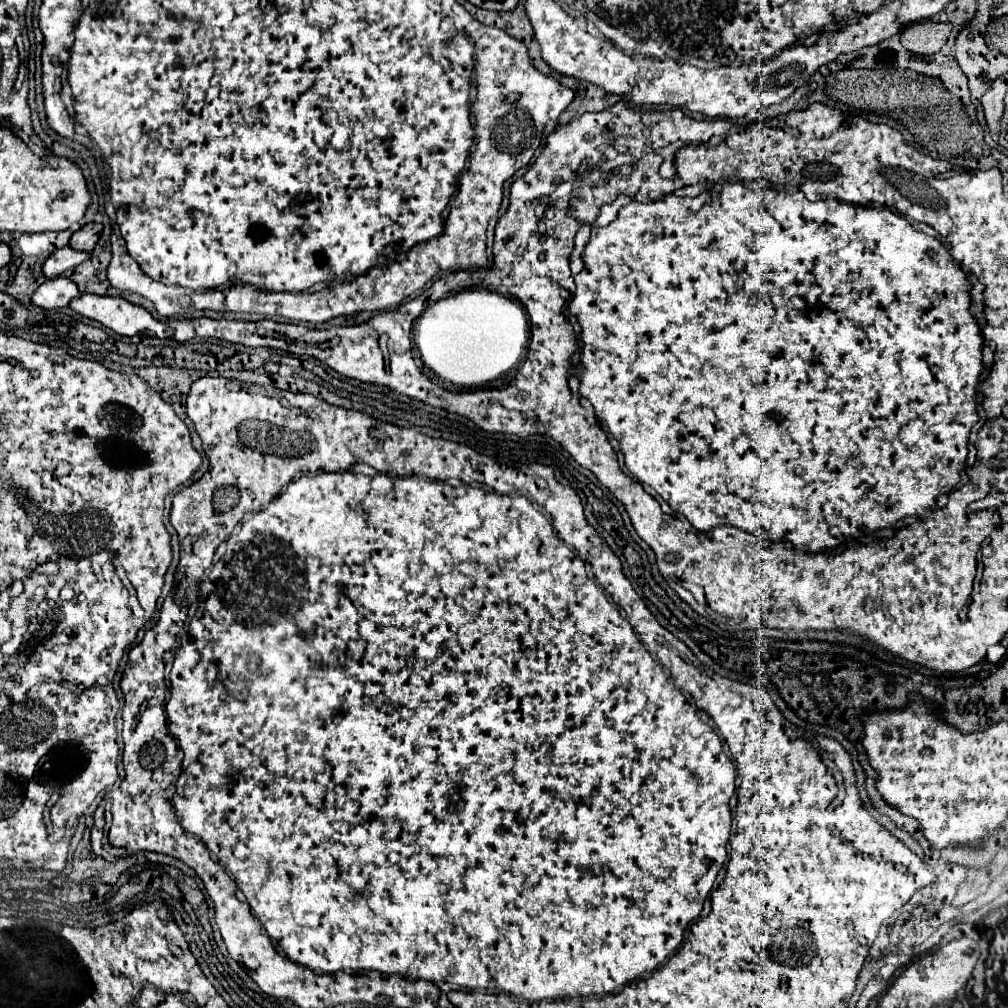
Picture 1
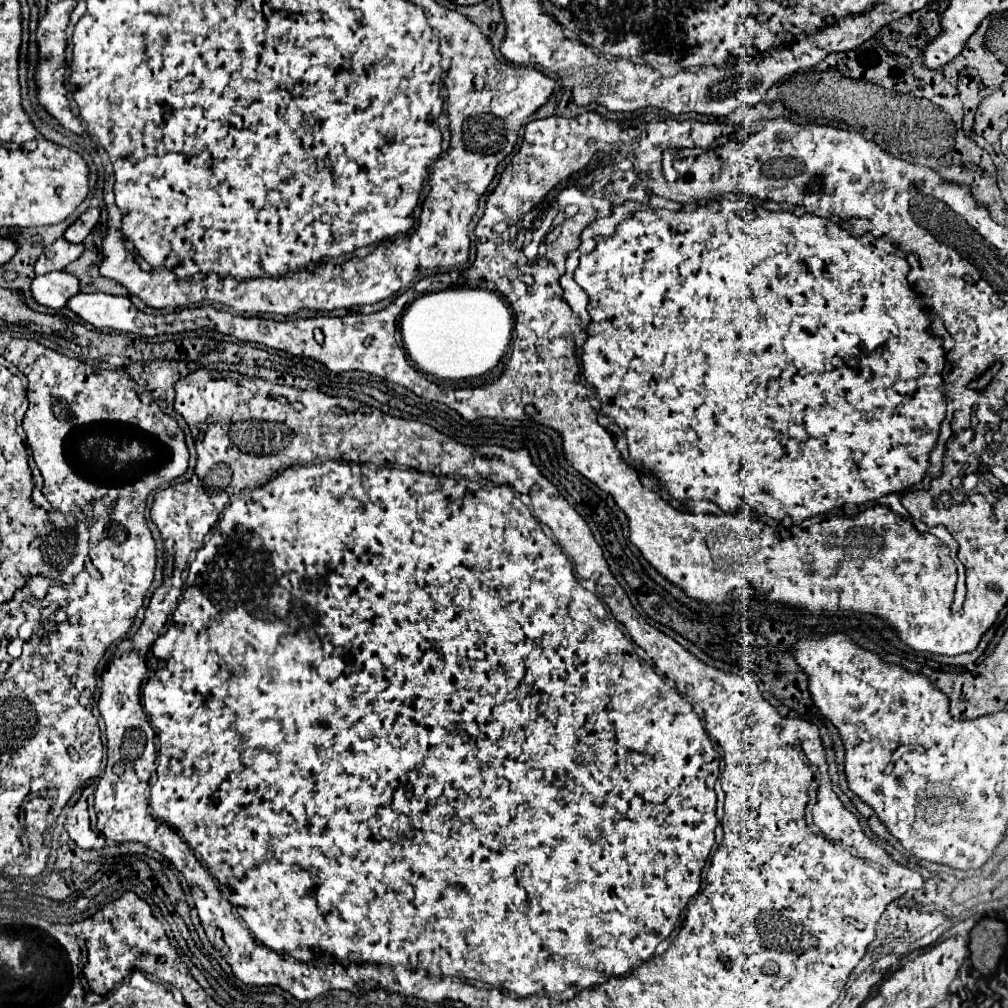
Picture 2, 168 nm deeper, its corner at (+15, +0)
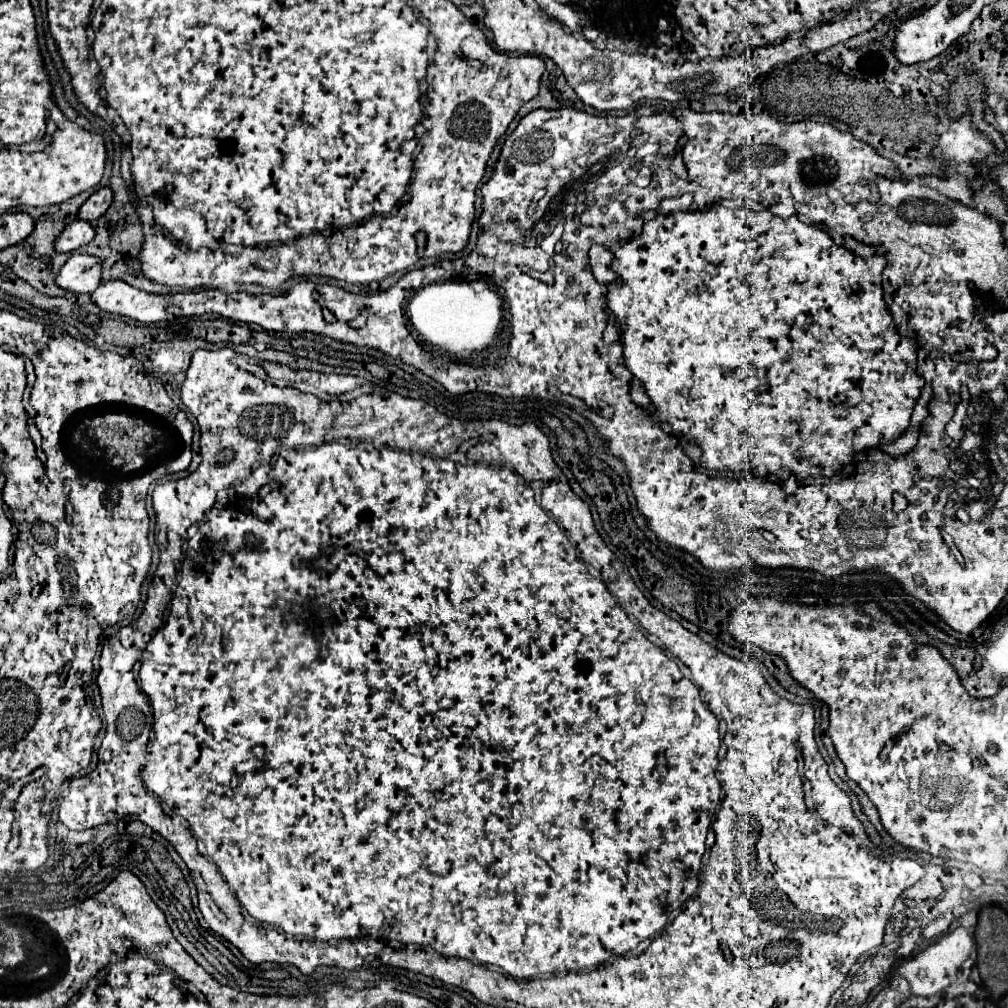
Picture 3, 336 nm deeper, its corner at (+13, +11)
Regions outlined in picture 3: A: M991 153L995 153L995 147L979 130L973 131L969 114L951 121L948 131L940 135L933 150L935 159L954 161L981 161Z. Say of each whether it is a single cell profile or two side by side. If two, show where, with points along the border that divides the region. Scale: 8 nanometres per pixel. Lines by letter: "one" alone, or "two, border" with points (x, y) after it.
A: one

